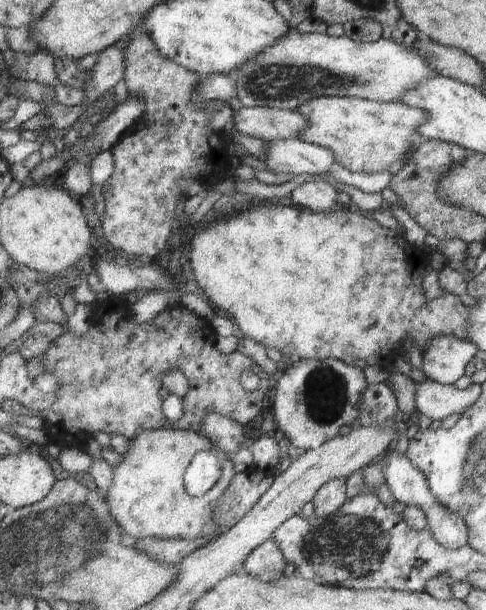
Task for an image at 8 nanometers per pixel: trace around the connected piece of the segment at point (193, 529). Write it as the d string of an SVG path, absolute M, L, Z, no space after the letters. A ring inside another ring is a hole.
M147 429L129 440L129 449L123 455L123 461L114 467L113 485L105 497L112 515L123 527L130 540L151 539L209 539L209 543L221 537L217 523L217 505L224 499L229 485L237 477L233 463L225 449L217 449L213 441L193 431L171 429ZM215 450L224 460L224 476L205 495L193 497L187 493L184 476L193 457L201 451Z

